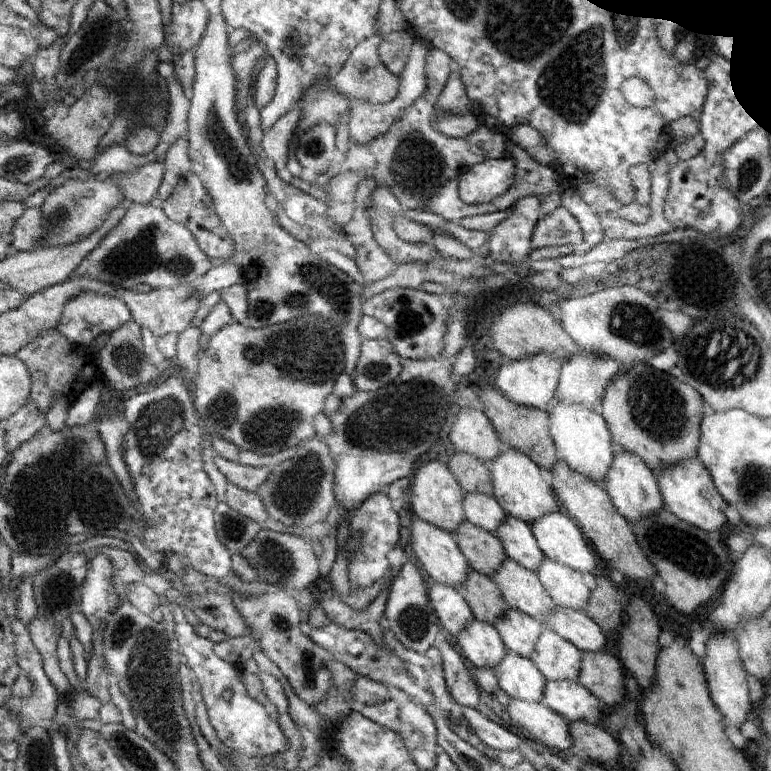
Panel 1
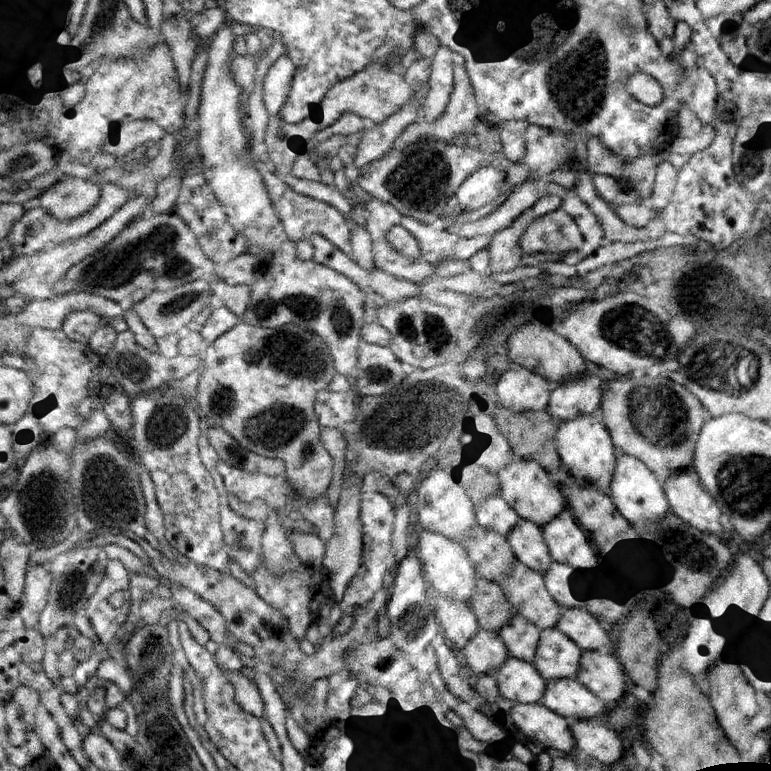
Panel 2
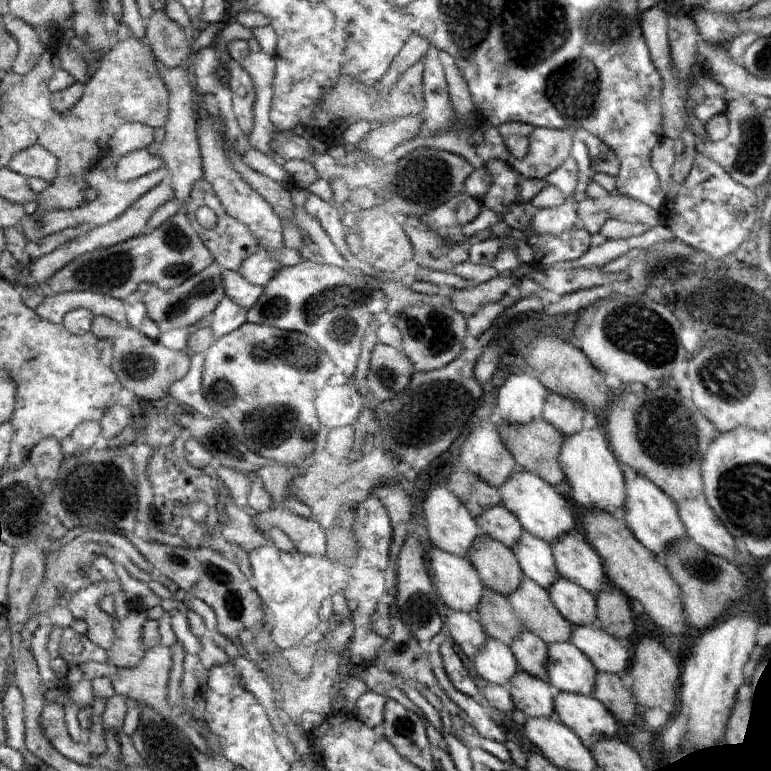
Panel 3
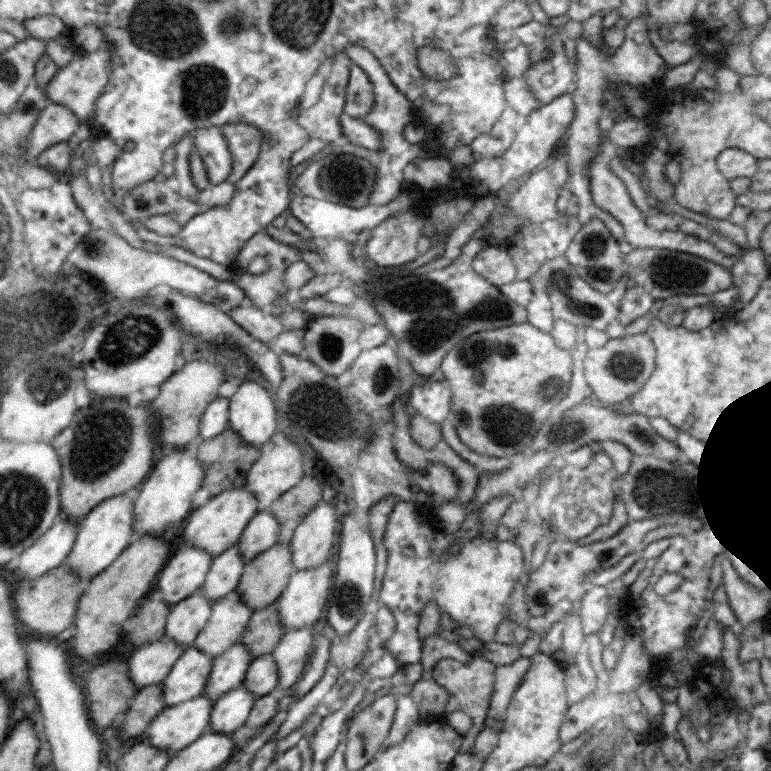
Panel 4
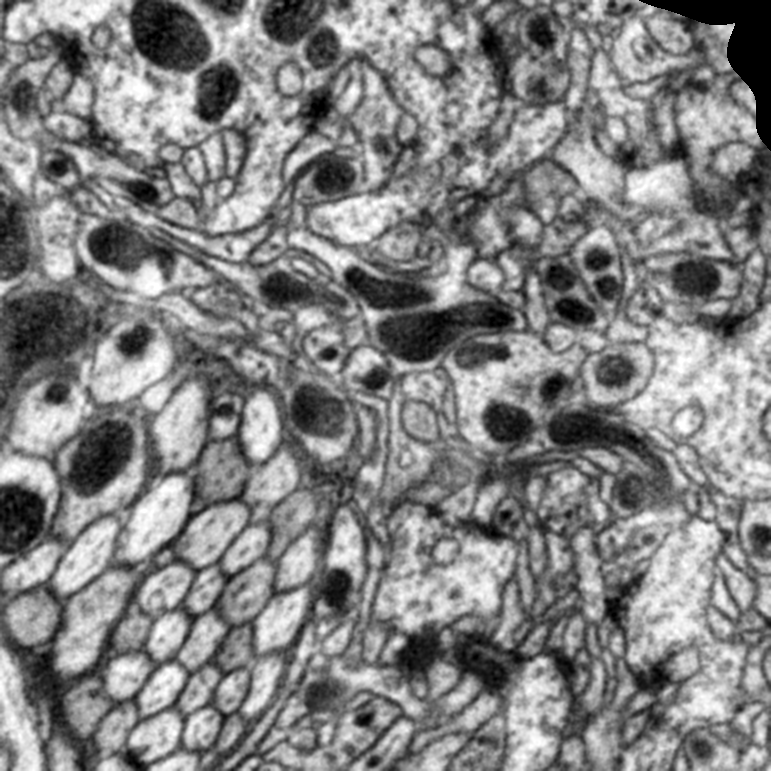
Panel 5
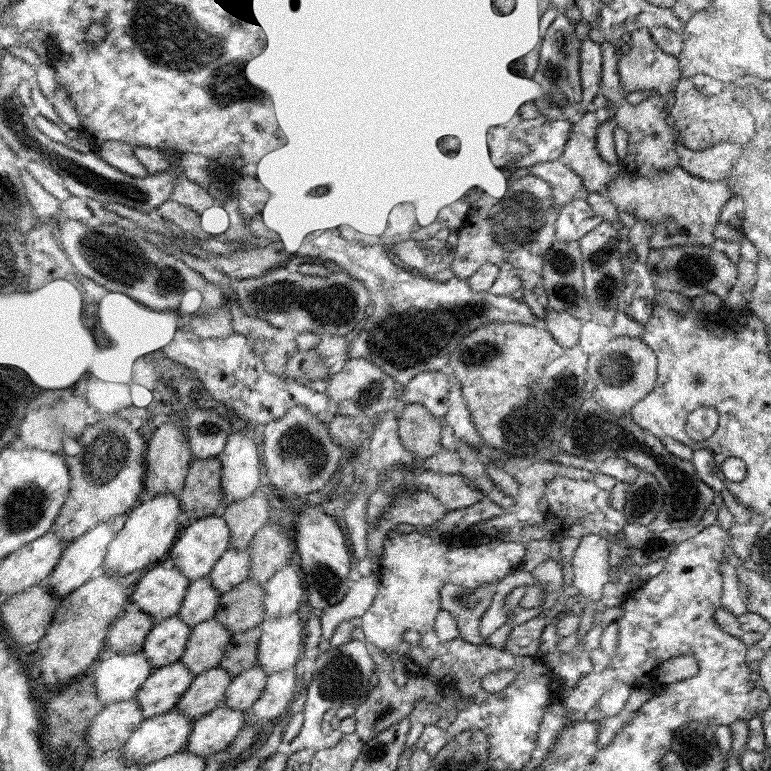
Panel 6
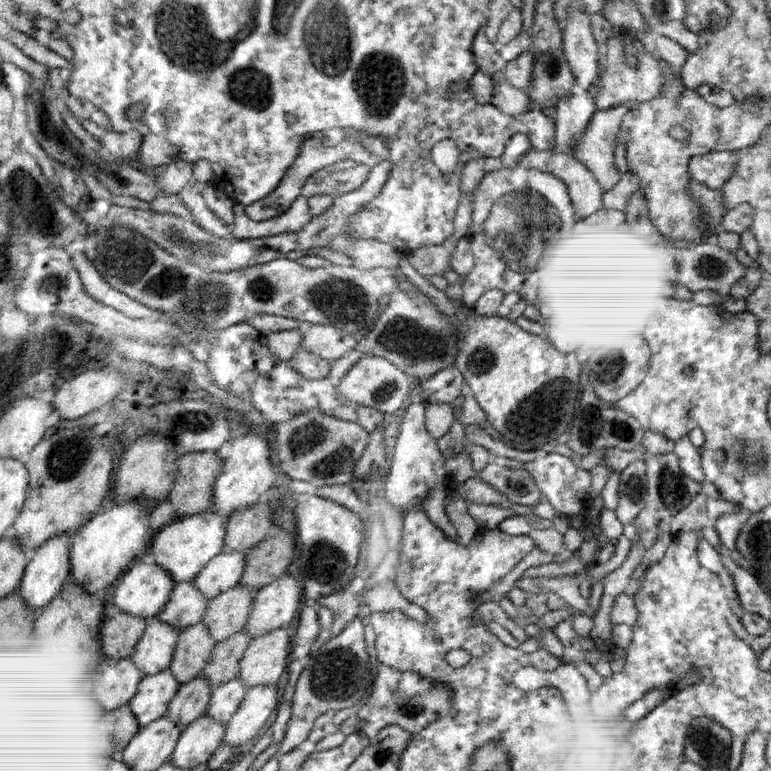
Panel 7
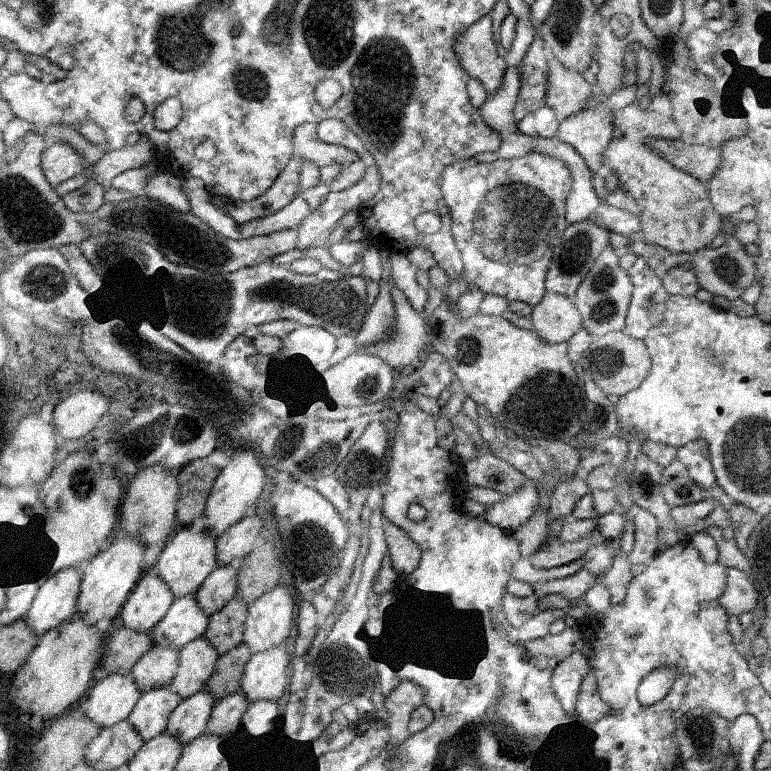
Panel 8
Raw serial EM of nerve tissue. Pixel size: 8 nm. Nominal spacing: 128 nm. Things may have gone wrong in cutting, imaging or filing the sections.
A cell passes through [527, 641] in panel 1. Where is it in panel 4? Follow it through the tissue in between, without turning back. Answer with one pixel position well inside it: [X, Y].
[229, 671]

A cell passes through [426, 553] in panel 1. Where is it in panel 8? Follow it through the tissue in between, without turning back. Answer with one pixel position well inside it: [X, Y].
[266, 678]

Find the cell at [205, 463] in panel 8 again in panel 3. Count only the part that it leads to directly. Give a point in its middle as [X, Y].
[535, 446]

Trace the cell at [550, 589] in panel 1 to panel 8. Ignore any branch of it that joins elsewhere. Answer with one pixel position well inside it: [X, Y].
[157, 670]

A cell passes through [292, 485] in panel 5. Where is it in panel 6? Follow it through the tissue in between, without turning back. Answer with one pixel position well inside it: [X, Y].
[243, 519]

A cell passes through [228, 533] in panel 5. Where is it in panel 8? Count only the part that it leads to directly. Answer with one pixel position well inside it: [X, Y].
[187, 562]

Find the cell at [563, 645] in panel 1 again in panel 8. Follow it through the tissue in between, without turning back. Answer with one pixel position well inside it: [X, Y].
[155, 707]

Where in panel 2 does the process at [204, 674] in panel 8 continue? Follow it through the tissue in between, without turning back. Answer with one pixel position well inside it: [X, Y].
[524, 589]

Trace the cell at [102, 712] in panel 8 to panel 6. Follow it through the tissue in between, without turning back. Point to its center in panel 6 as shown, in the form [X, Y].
[120, 676]

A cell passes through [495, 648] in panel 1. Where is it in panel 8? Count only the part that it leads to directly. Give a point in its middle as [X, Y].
[227, 714]

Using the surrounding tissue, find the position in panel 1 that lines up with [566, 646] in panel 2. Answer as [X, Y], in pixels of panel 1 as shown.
[570, 653]

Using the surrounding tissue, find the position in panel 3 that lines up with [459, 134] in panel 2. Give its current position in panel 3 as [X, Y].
[455, 133]

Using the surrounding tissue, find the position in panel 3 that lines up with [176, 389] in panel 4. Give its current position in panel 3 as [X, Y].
[594, 389]

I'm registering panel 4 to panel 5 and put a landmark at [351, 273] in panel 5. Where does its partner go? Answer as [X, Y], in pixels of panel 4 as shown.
[354, 274]

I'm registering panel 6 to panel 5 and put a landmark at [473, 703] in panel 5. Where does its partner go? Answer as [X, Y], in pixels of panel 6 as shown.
[455, 696]

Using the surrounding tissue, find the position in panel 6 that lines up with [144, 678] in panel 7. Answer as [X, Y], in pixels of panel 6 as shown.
[144, 679]

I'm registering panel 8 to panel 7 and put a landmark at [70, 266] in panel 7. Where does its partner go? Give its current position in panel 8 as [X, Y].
[61, 261]

